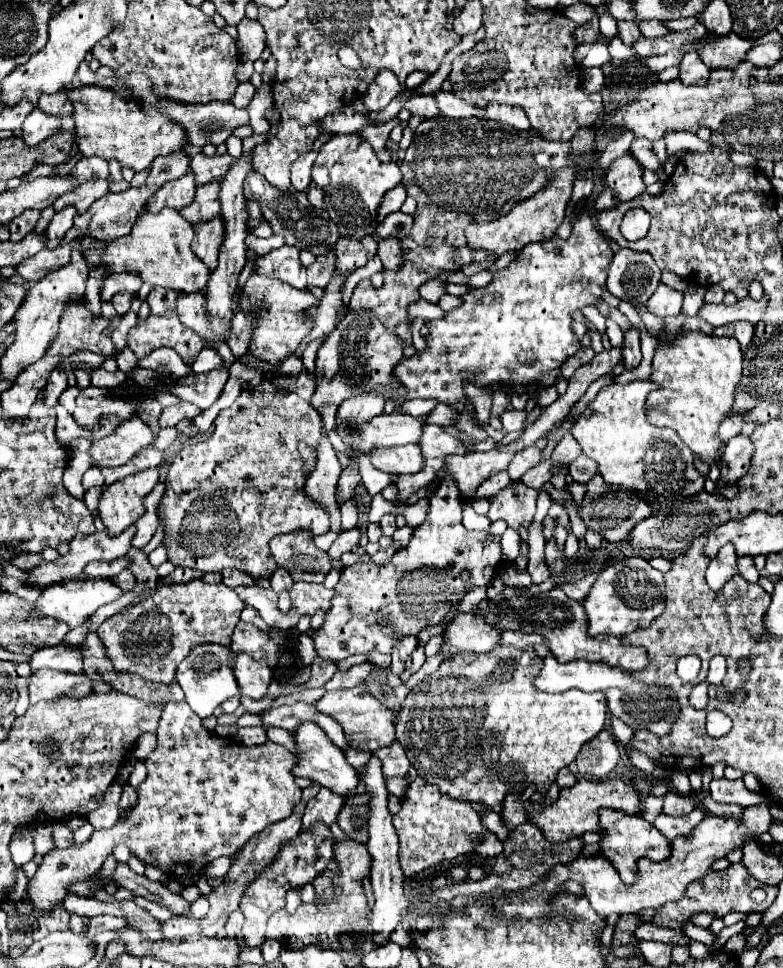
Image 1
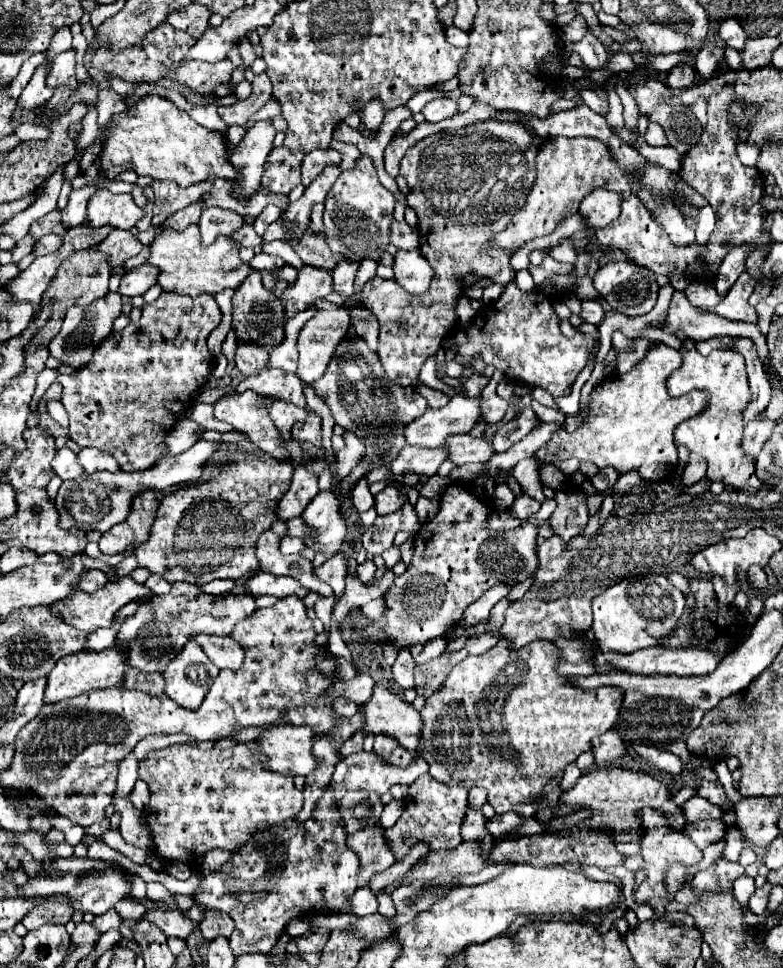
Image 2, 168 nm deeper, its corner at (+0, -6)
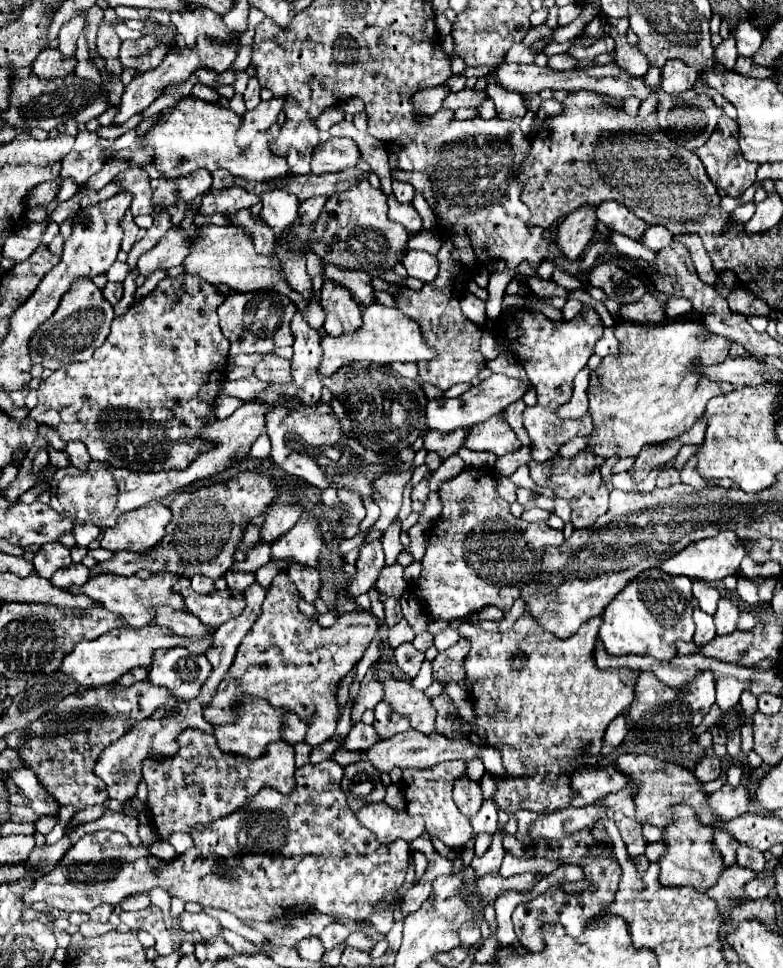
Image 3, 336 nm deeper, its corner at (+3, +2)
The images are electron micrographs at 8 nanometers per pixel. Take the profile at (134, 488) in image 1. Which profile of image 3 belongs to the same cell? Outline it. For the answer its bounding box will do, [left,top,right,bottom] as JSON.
[100,502,172,552]

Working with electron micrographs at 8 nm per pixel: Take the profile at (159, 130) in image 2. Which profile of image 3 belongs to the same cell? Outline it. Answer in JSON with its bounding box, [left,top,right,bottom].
[142,96,290,182]

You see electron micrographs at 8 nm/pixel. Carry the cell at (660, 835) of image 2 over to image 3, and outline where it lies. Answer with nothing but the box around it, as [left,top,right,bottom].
[660,806,722,892]

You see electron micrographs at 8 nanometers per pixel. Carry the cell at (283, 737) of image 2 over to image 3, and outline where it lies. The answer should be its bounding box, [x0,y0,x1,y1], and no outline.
[214,698,286,760]

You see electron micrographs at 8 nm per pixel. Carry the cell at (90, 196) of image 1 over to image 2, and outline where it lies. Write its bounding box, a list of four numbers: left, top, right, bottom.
[87,190,143,230]

